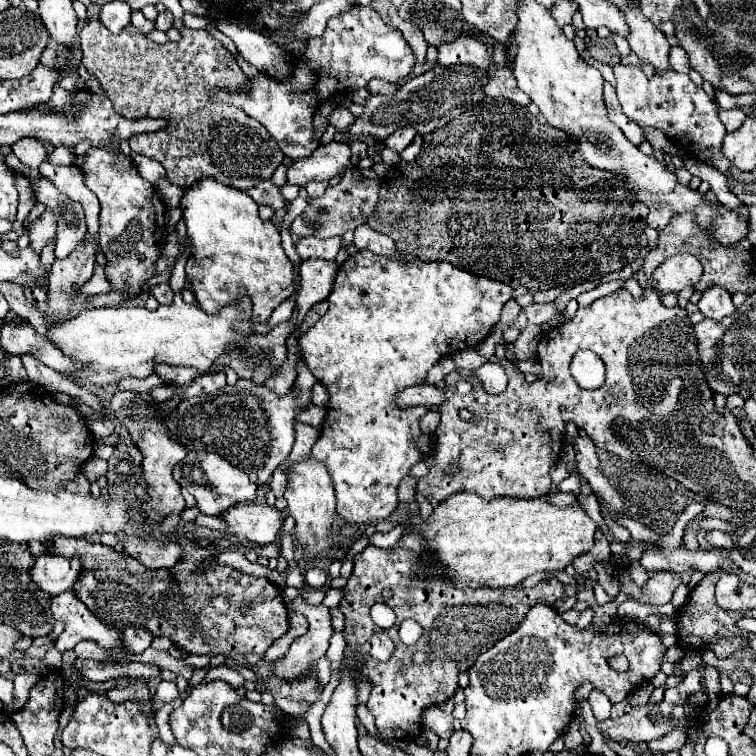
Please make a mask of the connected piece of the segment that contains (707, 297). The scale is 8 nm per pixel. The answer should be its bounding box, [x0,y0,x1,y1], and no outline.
[698,286,736,320]

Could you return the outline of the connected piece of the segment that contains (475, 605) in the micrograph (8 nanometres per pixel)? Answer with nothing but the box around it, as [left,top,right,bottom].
[340,530,564,742]

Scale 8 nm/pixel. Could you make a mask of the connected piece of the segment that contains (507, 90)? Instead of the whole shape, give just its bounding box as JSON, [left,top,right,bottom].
[482,68,528,106]

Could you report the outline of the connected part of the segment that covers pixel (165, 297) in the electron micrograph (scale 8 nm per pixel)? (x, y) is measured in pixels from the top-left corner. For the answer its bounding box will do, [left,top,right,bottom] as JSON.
[150,284,172,304]

